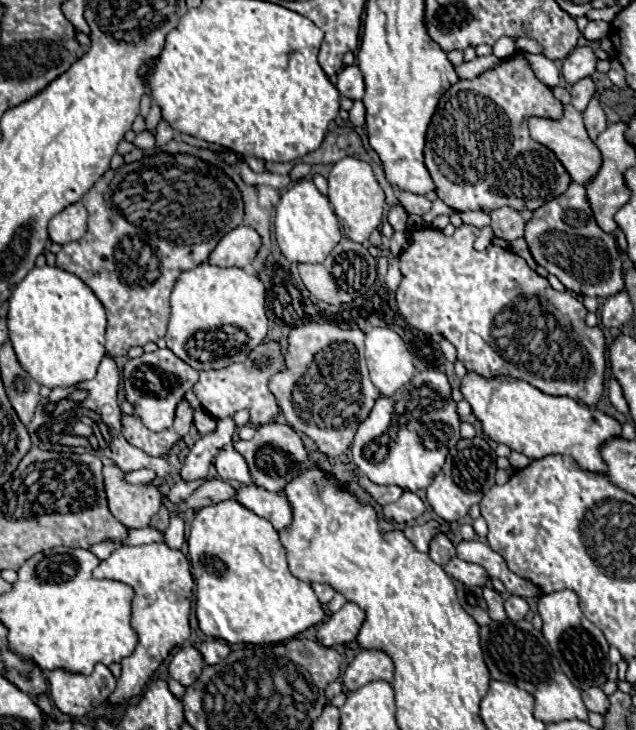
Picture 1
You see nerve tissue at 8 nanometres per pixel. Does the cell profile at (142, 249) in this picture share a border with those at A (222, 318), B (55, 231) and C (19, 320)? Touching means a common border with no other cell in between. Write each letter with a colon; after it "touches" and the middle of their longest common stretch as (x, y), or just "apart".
A: touches (171, 292)
B: touches (86, 225)
C: touches (95, 297)

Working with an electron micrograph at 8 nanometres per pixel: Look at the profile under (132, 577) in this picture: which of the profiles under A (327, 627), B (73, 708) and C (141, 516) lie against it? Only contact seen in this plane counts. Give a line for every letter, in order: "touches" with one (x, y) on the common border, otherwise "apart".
A: apart
B: touches (113, 690)
C: apart

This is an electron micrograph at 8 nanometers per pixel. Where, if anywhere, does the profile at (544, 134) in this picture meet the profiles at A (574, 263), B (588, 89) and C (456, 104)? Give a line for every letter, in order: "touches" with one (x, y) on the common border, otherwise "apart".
A: touches (577, 183)
B: touches (575, 108)
C: touches (544, 145)

